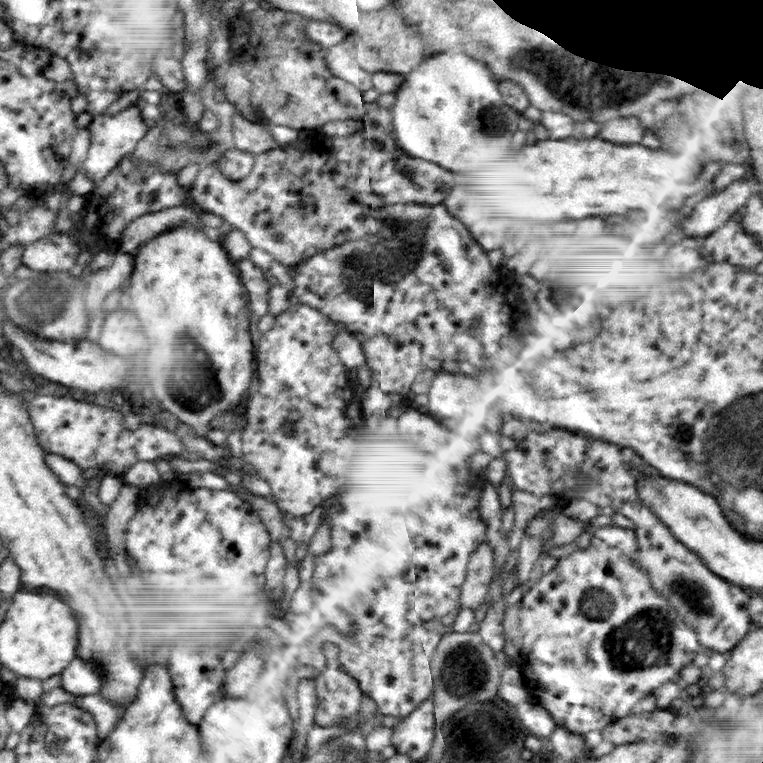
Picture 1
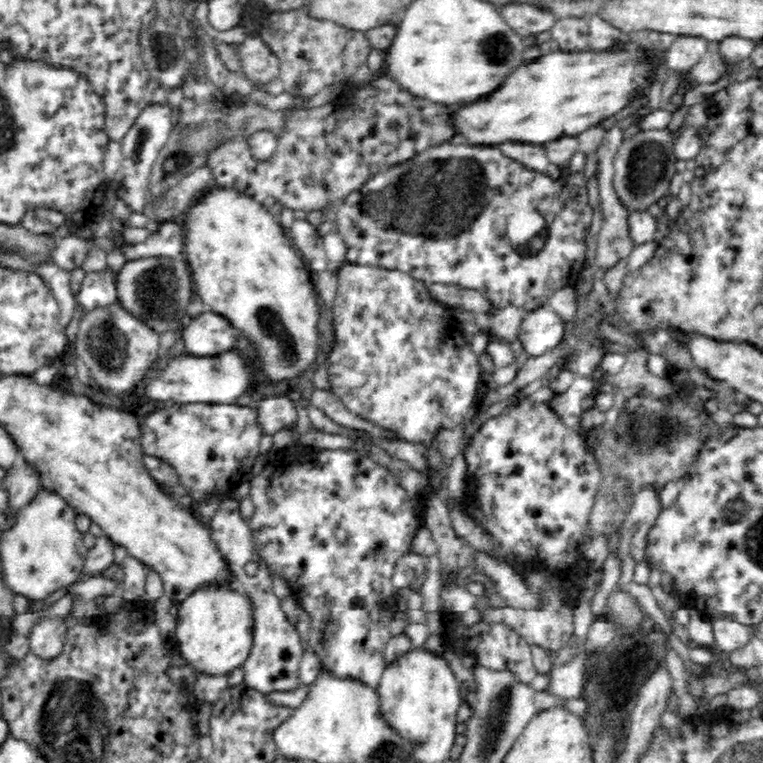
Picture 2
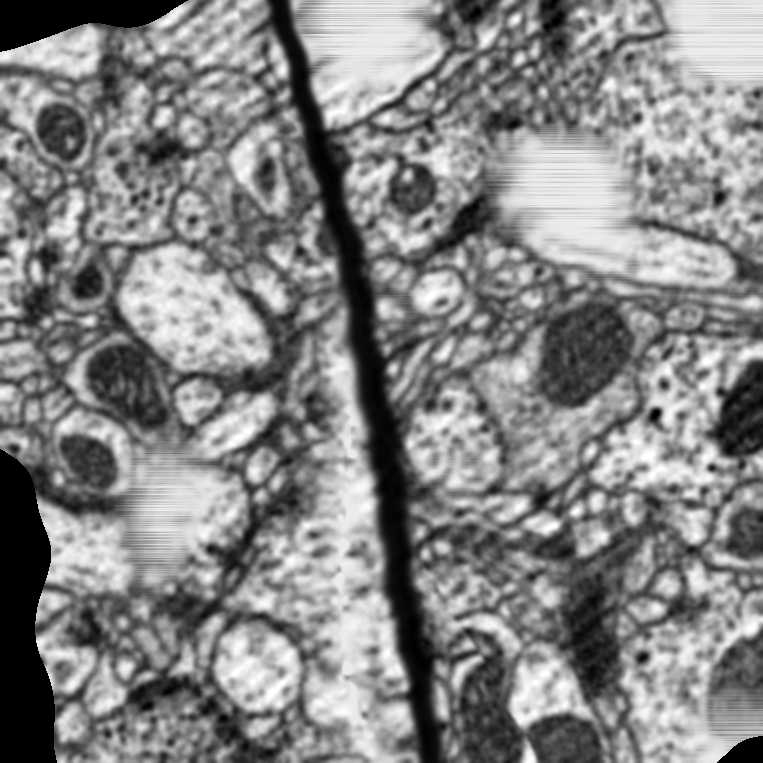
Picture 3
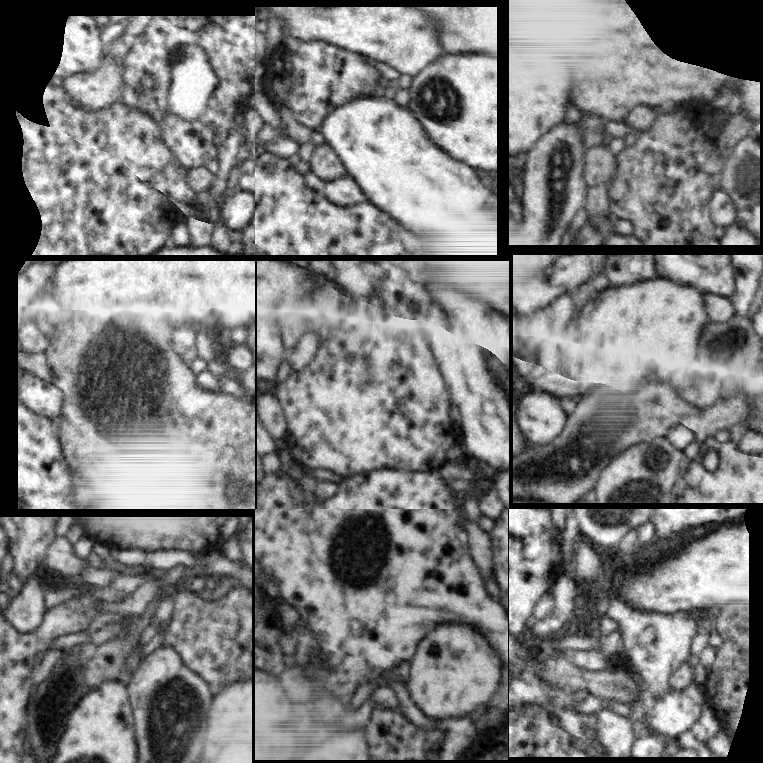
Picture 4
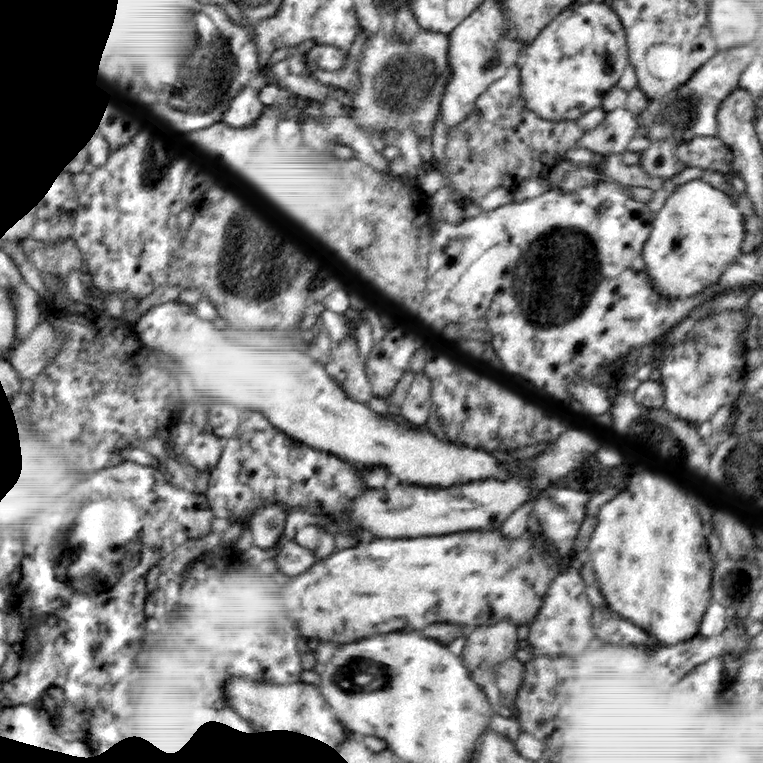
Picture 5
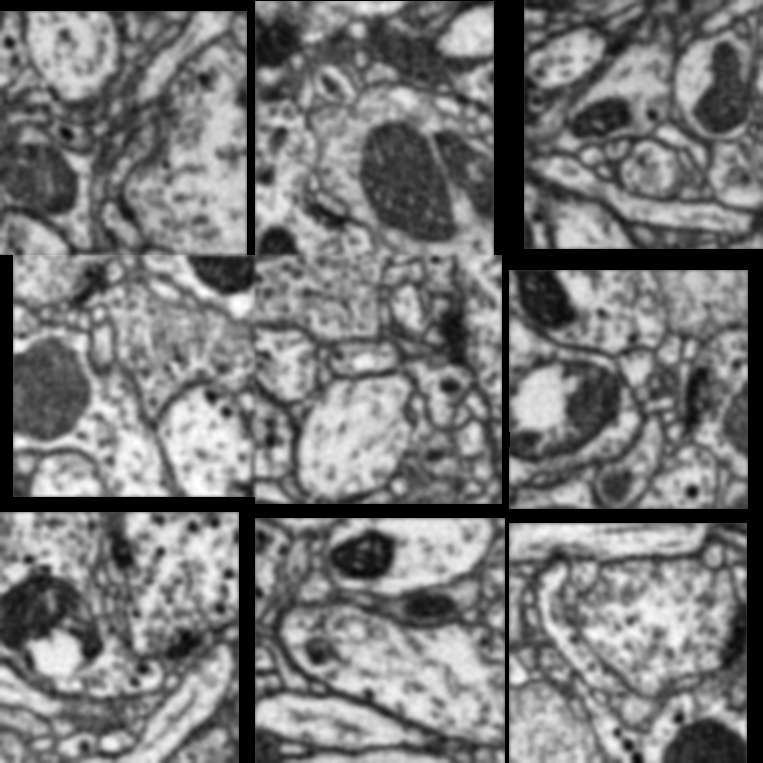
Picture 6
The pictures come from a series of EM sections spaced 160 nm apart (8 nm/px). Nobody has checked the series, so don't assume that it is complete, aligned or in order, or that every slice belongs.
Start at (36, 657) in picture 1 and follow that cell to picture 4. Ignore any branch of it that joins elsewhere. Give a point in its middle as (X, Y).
(453, 668)

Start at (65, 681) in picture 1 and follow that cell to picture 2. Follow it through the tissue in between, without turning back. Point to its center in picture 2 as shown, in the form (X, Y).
(273, 666)

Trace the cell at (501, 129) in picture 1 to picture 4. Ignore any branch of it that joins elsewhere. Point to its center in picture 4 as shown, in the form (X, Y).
(490, 114)

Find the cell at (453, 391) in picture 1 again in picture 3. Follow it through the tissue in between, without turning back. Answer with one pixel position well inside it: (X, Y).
(437, 295)

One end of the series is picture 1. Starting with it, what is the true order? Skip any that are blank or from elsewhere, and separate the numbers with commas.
1, 2, 3, 4, 5, 6

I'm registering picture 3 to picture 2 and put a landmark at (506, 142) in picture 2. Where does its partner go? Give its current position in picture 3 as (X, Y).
(366, 104)

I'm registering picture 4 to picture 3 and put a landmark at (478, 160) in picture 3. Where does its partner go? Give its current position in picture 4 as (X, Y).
(263, 224)

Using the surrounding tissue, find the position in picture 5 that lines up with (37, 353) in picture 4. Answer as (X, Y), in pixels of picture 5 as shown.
(184, 224)

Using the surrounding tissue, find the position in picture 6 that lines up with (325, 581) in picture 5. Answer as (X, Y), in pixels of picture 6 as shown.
(288, 643)

